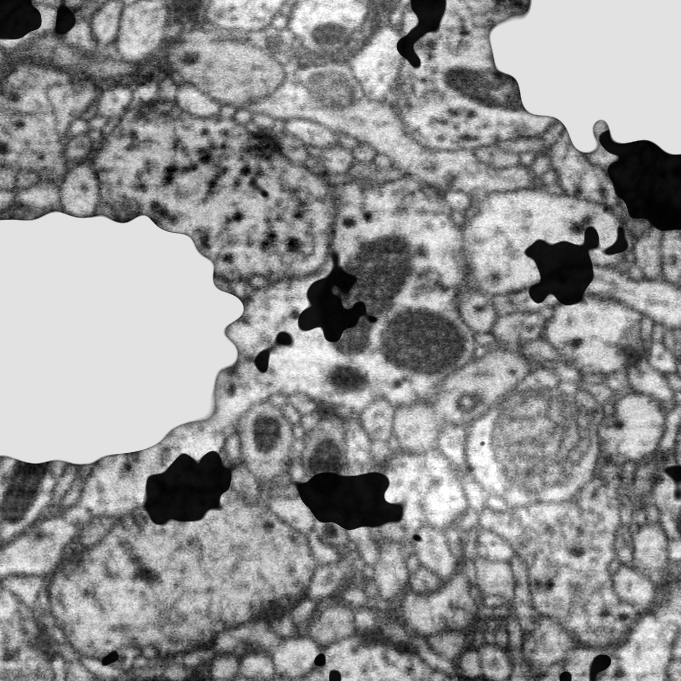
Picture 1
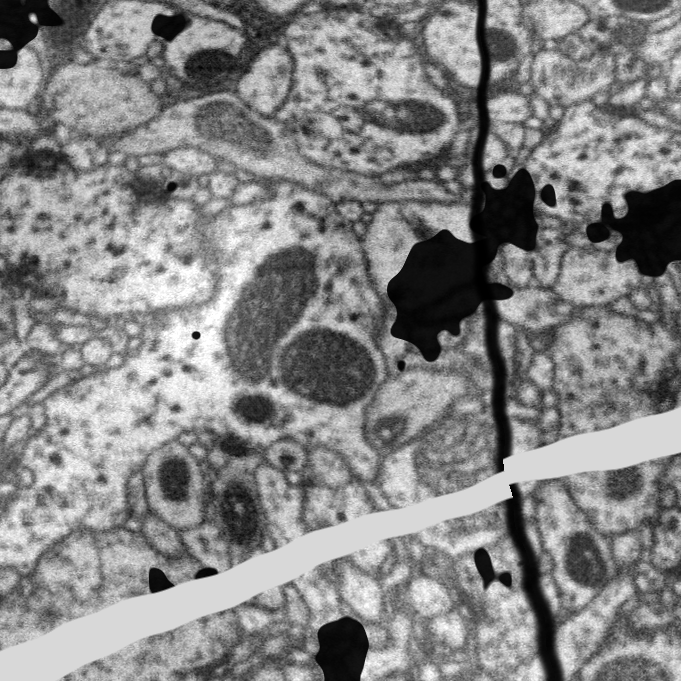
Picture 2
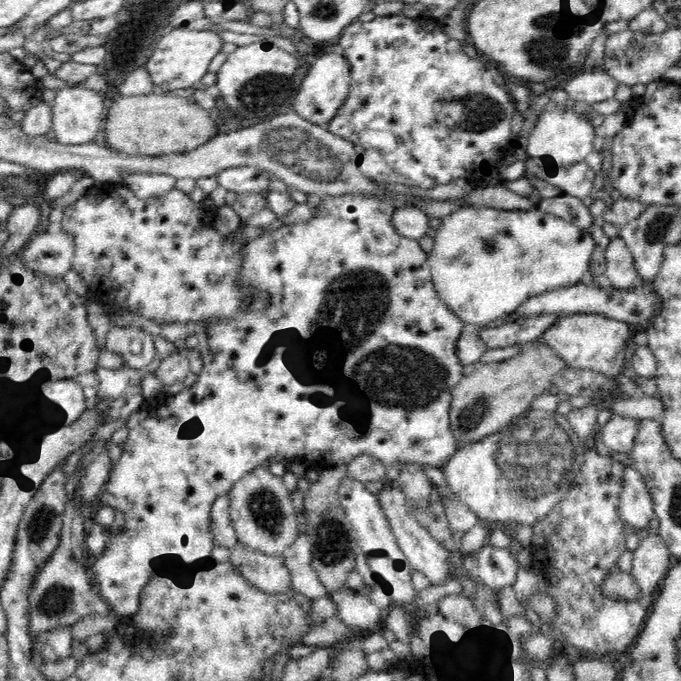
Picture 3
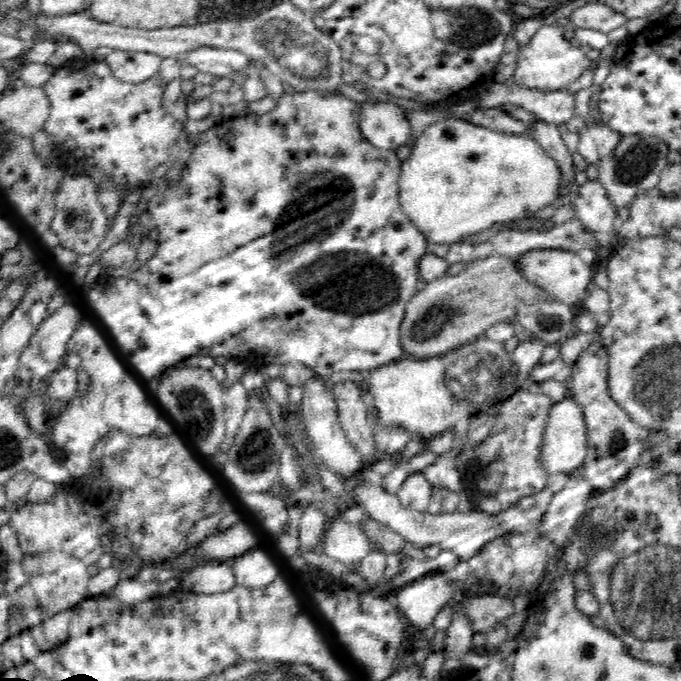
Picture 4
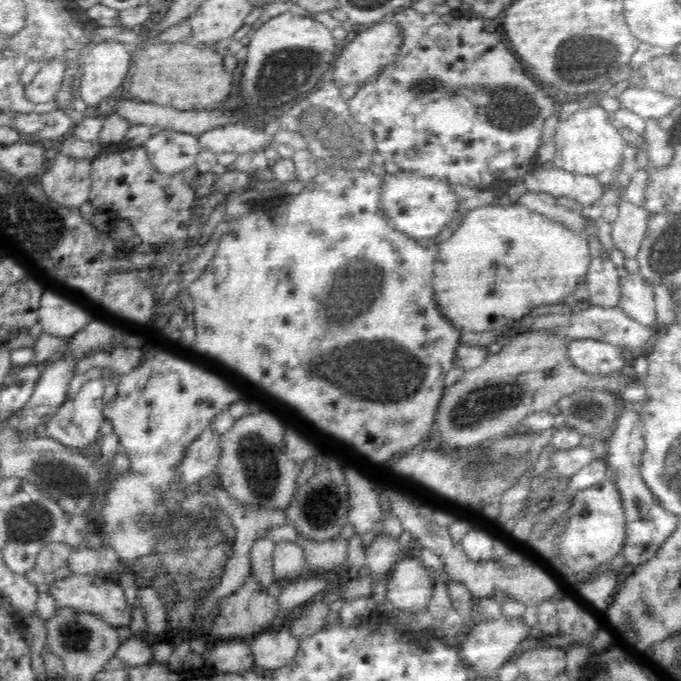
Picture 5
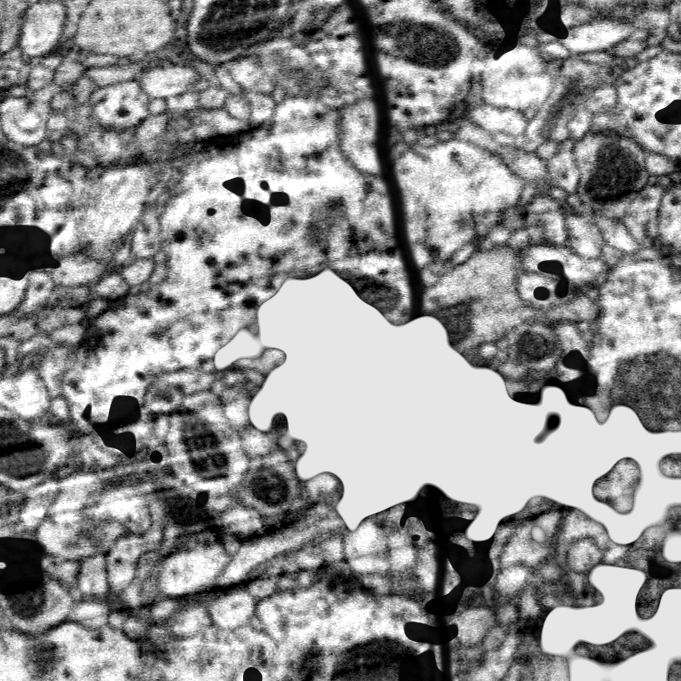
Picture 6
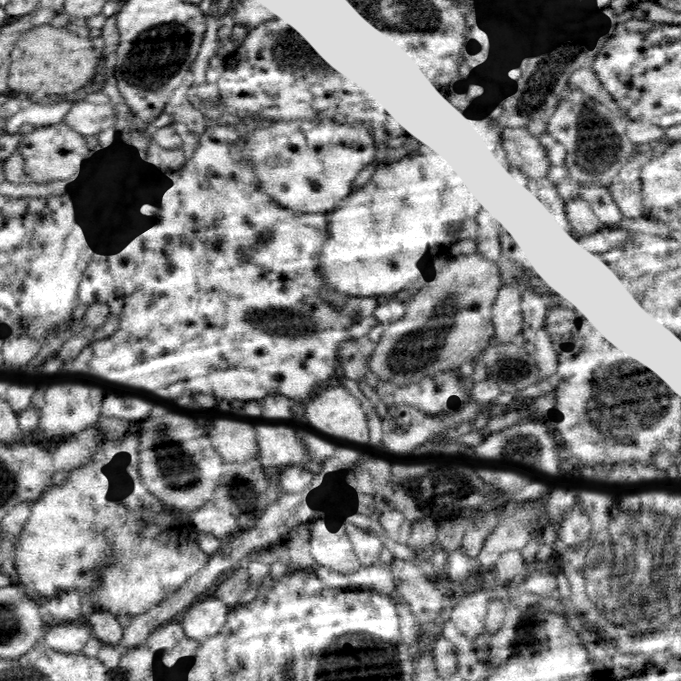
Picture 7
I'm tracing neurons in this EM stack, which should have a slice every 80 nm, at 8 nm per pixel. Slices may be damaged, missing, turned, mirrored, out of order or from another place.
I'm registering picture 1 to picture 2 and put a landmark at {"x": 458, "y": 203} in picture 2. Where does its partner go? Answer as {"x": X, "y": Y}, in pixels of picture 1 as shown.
{"x": 558, "y": 188}

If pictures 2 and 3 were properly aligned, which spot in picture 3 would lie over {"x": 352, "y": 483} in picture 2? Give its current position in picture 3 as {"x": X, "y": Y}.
{"x": 433, "y": 490}

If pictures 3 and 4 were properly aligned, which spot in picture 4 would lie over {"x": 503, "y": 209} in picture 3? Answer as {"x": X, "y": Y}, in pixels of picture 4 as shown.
{"x": 482, "y": 133}

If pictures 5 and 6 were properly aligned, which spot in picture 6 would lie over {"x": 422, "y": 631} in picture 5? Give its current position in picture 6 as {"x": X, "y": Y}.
{"x": 384, "y": 596}

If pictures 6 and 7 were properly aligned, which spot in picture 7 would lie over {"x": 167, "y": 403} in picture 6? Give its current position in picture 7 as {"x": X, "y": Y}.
{"x": 134, "y": 415}

